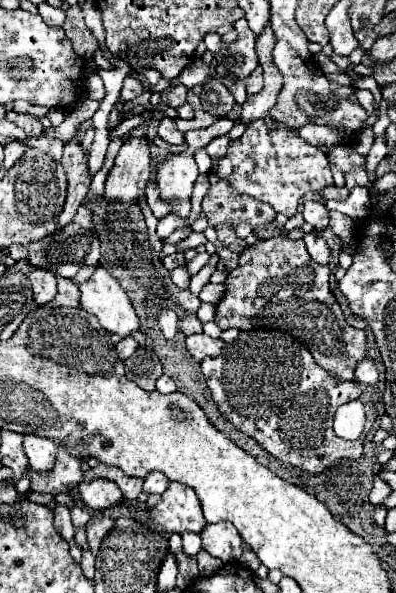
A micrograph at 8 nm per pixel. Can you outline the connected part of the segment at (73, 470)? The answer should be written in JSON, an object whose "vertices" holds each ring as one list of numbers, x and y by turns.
{"vertices":[[60,444,52,472,40,474,40,472,32,472,30,468,26,470,26,474,32,478,32,490,40,494,58,494,76,488,76,484,82,480,82,470,80,470,82,462,84,460,70,456,64,444]]}

